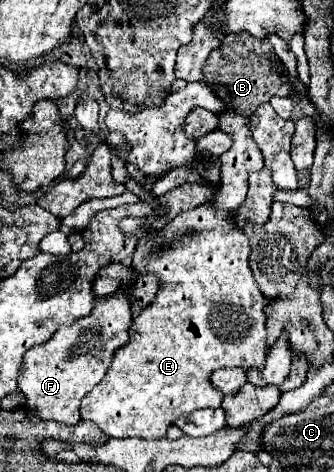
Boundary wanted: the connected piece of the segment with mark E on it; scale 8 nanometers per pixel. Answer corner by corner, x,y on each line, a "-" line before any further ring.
235,112
221,114
219,128
231,136
233,146
219,156
221,188
213,200
201,204
199,208
181,212
175,216
175,220
169,222
169,226
153,234
157,238
163,236
169,248
153,254
157,240
141,238
133,252
133,266
141,274
153,274
161,280
159,292
155,300
133,318
129,326
129,342
115,350
105,378
81,402
81,418
97,424
99,430
109,438
163,438
169,426
173,426
181,414
189,414
199,408
221,406
223,392
219,392
211,382
211,374
215,370
235,366
251,368
265,364
265,298
249,270
249,240
235,222
235,212
247,196
249,172
259,172
263,168
261,152
257,152
257,146
245,128
245,118
247,116

